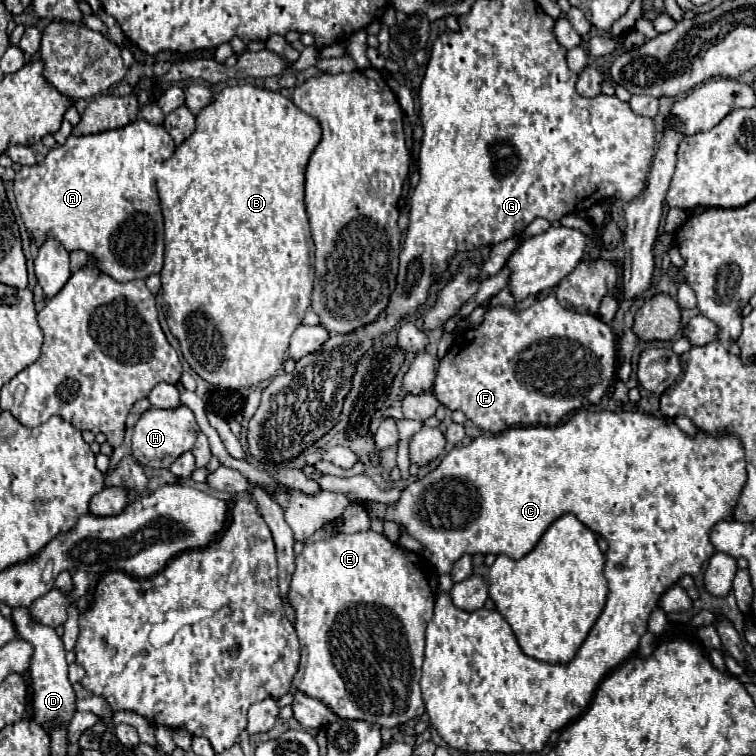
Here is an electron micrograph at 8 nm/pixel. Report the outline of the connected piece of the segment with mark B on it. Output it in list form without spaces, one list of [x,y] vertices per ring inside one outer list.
[[[236,84],[226,86],[220,94],[214,96],[212,104],[204,106],[196,116],[196,128],[190,138],[186,138],[174,154],[162,164],[162,170],[156,178],[158,196],[162,214],[164,214],[164,268],[160,272],[162,278],[162,296],[168,306],[168,326],[170,332],[178,338],[182,356],[192,366],[192,370],[204,378],[206,382],[226,388],[226,390],[248,390],[250,386],[272,378],[286,360],[286,350],[292,332],[300,326],[304,312],[310,308],[312,282],[314,282],[314,242],[310,234],[310,224],[304,206],[304,172],[310,154],[316,150],[322,138],[322,126],[316,118],[296,108],[296,104],[282,96],[280,92],[272,92],[268,88],[260,88],[254,84]]]

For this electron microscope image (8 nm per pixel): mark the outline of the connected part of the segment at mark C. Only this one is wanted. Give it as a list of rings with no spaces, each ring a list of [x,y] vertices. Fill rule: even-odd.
[[[580,410],[574,416],[570,416],[564,424],[558,424],[558,426],[528,426],[528,428],[514,426],[514,428],[508,428],[506,432],[496,434],[496,436],[478,436],[468,446],[454,446],[440,460],[440,464],[432,472],[428,472],[420,480],[410,482],[402,490],[400,498],[394,504],[370,502],[368,504],[370,506],[368,516],[372,520],[380,520],[380,522],[396,522],[400,526],[400,530],[404,530],[408,536],[416,538],[422,546],[426,546],[426,550],[430,550],[430,564],[438,570],[438,574],[448,574],[452,570],[454,562],[458,558],[462,558],[462,554],[470,554],[470,556],[478,554],[478,552],[480,554],[506,554],[508,558],[520,560],[522,556],[526,556],[536,546],[536,542],[546,532],[546,528],[556,518],[560,518],[562,514],[568,514],[568,512],[572,512],[584,526],[588,526],[592,532],[600,534],[608,542],[604,576],[608,580],[610,592],[608,592],[606,608],[602,610],[600,618],[592,626],[592,630],[590,630],[588,638],[584,640],[584,644],[580,646],[578,654],[566,664],[548,664],[548,662],[540,662],[536,658],[526,656],[522,652],[522,648],[518,646],[518,640],[516,640],[510,624],[496,610],[490,612],[490,610],[480,608],[480,610],[474,610],[474,612],[466,612],[466,610],[456,608],[450,602],[448,594],[442,592],[442,594],[436,596],[434,618],[428,622],[428,628],[426,628],[426,654],[424,654],[420,690],[422,690],[422,698],[426,694],[424,704],[426,704],[428,718],[430,718],[432,726],[436,728],[436,732],[446,740],[446,744],[460,750],[460,752],[502,752],[502,754],[540,752],[554,730],[560,730],[560,728],[568,726],[570,722],[574,722],[574,718],[582,716],[586,712],[586,708],[590,706],[594,690],[598,688],[602,678],[606,678],[608,672],[616,670],[620,664],[624,664],[628,658],[632,658],[636,654],[638,640],[646,632],[648,616],[658,606],[660,596],[672,584],[676,584],[684,574],[696,576],[702,570],[702,564],[716,552],[714,546],[710,544],[710,528],[720,520],[732,520],[732,508],[736,506],[736,500],[738,500],[738,496],[744,488],[744,482],[746,482],[744,448],[742,448],[740,440],[732,434],[726,434],[726,436],[720,436],[720,438],[708,436],[704,432],[698,432],[696,436],[686,436],[672,420],[646,416],[638,410],[630,410],[630,412],[586,412],[586,410]]]

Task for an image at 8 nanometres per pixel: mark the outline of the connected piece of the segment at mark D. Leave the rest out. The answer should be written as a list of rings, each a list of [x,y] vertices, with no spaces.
[[[14,608],[12,610],[12,618],[16,622],[18,634],[32,644],[34,654],[30,660],[30,678],[32,678],[32,712],[34,712],[34,720],[48,732],[52,734],[54,728],[64,726],[68,728],[70,718],[76,712],[76,694],[74,688],[68,680],[68,664],[64,660],[64,646],[60,636],[54,632],[54,628],[38,624],[30,618],[28,608]]]

